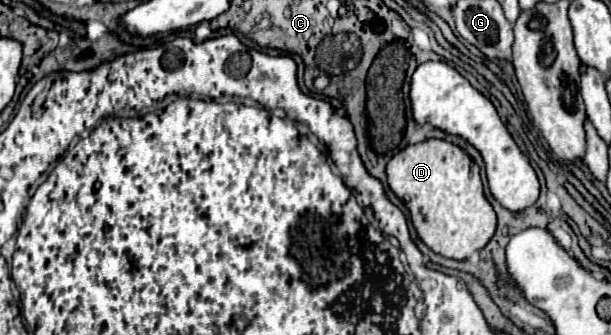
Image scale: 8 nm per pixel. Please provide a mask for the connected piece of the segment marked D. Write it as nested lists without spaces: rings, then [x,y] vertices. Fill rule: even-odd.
[[[424,140],[406,146],[386,164],[386,178],[390,190],[410,210],[418,238],[432,252],[452,260],[466,260],[494,236],[494,208],[484,198],[478,166],[462,148],[446,140]]]

